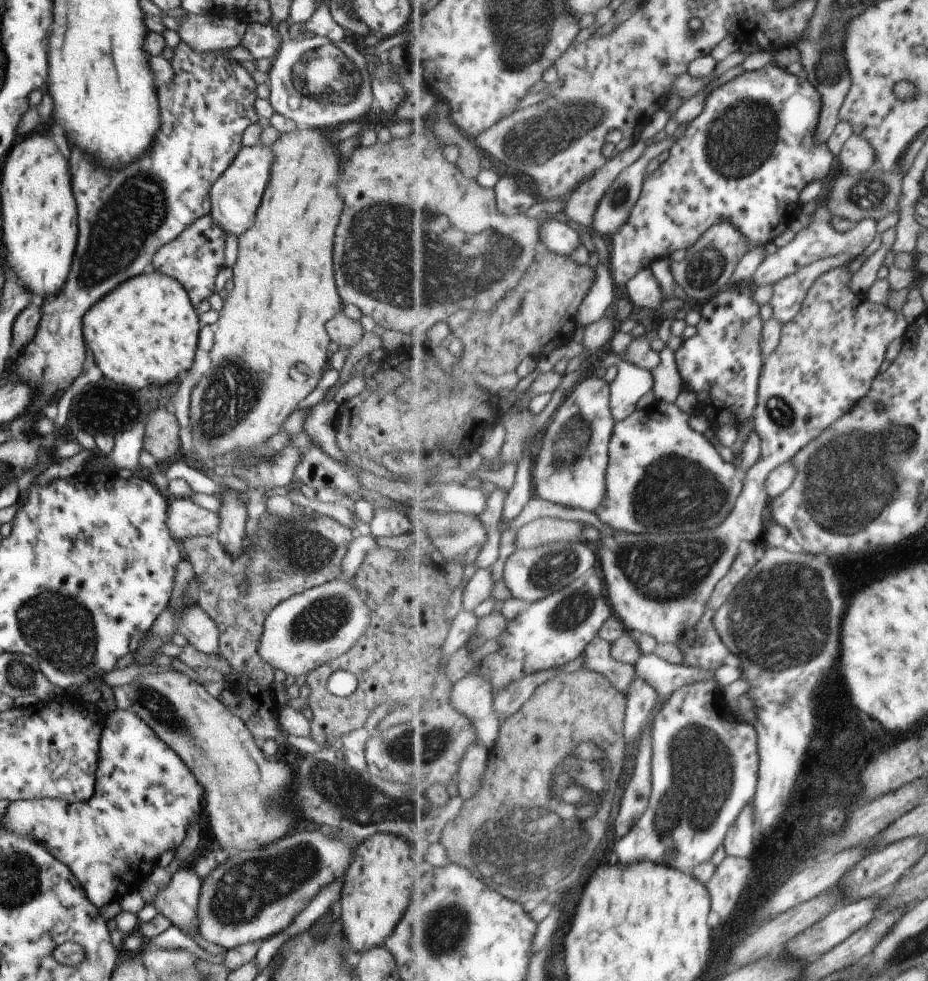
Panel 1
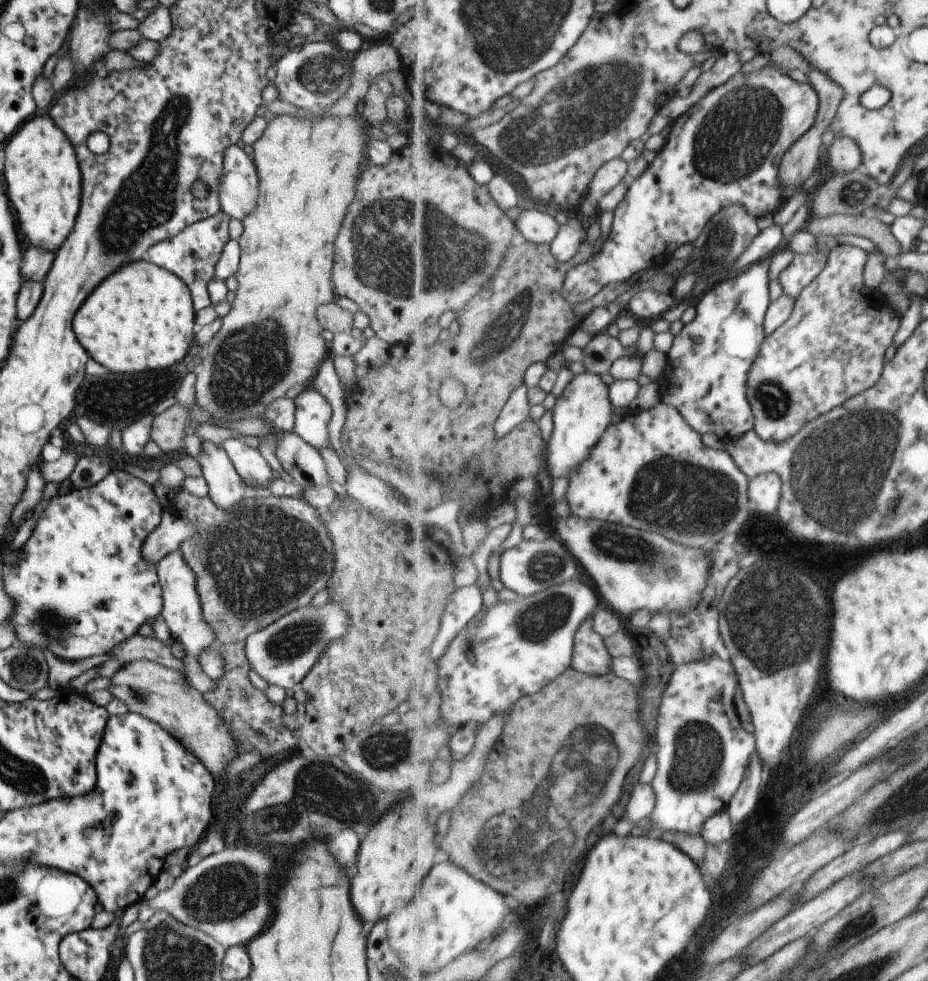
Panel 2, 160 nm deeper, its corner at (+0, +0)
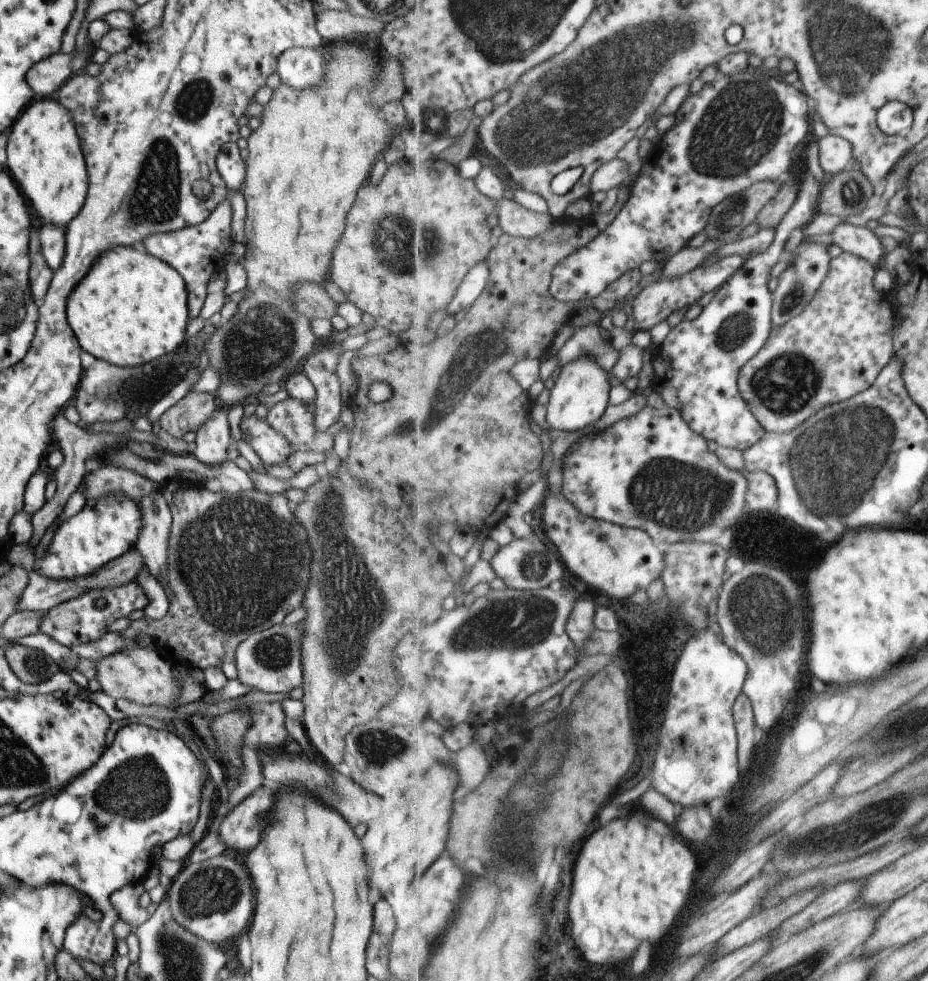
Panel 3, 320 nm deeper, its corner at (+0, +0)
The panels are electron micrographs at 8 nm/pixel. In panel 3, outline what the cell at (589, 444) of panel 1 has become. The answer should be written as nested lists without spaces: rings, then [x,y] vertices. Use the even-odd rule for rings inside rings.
[[[585,355],[571,363],[562,365],[562,371],[550,389],[548,421],[554,429],[571,431],[585,430],[587,426],[601,420],[605,410],[609,408],[610,393],[609,371],[605,370],[595,357]]]

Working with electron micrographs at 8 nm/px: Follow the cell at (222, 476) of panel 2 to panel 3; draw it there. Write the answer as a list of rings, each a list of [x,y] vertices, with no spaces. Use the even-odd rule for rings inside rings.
[[[218,403],[212,415],[194,431],[190,453],[201,462],[216,464],[226,460],[225,449],[230,443],[228,407]]]

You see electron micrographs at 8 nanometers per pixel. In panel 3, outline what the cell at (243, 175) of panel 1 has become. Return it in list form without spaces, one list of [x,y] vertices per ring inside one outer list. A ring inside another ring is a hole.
[[[225,143],[221,146],[215,155],[214,163],[229,194],[230,190],[239,190],[240,192],[241,185],[244,184],[244,161],[239,157],[239,149],[237,148],[237,145],[235,145],[235,143]]]

